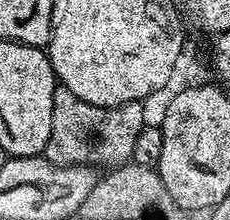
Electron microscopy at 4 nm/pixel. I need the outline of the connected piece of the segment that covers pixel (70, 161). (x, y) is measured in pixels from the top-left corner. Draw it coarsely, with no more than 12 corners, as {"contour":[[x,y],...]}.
{"contour":[[56,85],[46,159],[126,163],[143,102],[89,104]]}

